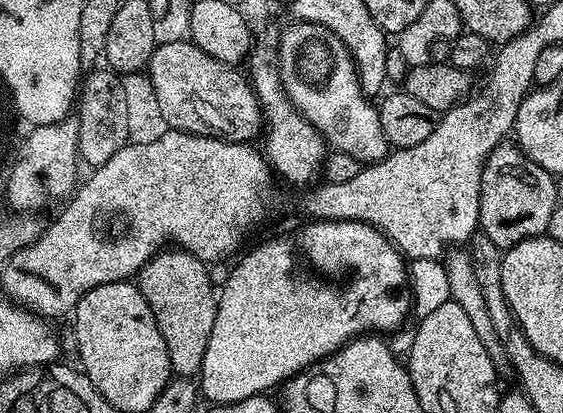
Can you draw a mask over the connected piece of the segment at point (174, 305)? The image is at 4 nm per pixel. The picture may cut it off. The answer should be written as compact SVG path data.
M162 249L147 260L137 272L135 282L167 341L167 357L177 377L193 377L203 365L203 353L207 353L207 341L215 325L217 295L215 283L209 280L207 265L189 251Z

